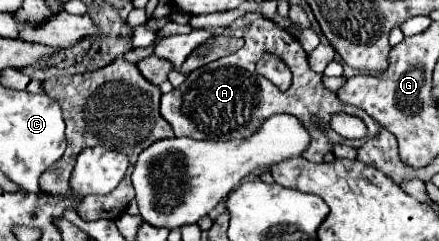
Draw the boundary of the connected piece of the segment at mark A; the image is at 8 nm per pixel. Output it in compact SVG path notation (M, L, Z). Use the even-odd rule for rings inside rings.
M265 17L255 19L247 31L245 31L245 45L223 59L217 59L201 69L195 69L193 73L187 75L185 83L179 89L173 89L171 93L161 97L161 115L171 123L173 131L177 137L191 137L191 139L207 139L207 141L229 141L229 139L243 139L251 137L263 125L263 121L275 113L289 113L303 121L303 127L311 133L311 145L305 149L301 155L309 159L311 163L323 161L325 153L333 149L335 143L345 143L351 147L359 147L359 139L343 139L339 133L329 129L331 115L345 111L351 115L357 115L363 119L367 125L367 139L373 139L379 131L381 125L371 119L367 113L361 113L357 107L347 107L343 105L335 93L323 87L321 75L313 73L307 61L307 53L299 45L297 39L293 39L287 31L279 29L275 23L271 23ZM275 51L277 57L291 69L293 73L293 85L289 91L279 91L273 87L267 79L261 79L255 71L255 59L261 59L263 53ZM313 117L321 117L325 125L325 133L317 129L313 123Z

